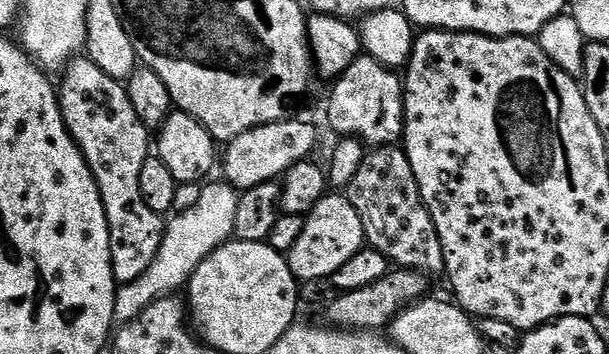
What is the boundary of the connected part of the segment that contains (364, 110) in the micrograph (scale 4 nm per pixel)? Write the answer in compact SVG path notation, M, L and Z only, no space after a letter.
M368 55L359 59L340 74L331 84L332 96L328 99L328 123L337 131L337 136L360 140L369 148L391 147L399 144L404 137L404 85L401 76L393 68L384 67Z

